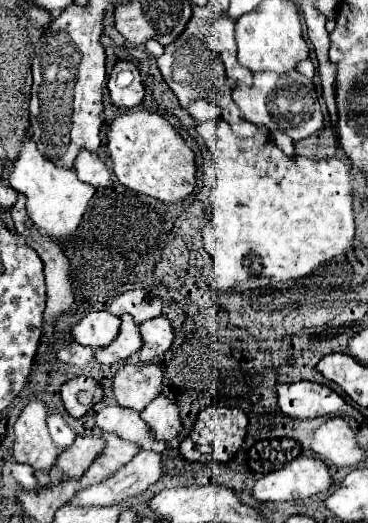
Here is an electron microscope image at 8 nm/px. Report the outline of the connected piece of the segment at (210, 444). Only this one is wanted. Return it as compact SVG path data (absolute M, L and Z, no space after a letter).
M207 407L197 415L193 431L181 441L181 455L189 461L231 461L245 441L249 419L239 407Z

